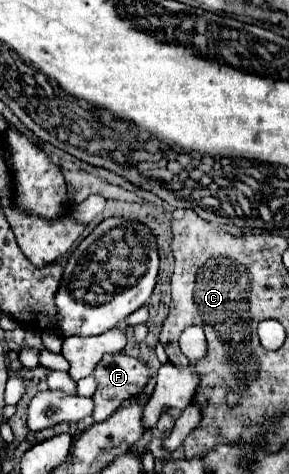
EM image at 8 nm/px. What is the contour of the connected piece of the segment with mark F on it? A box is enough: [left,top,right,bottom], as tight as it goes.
[94,353,150,421]

